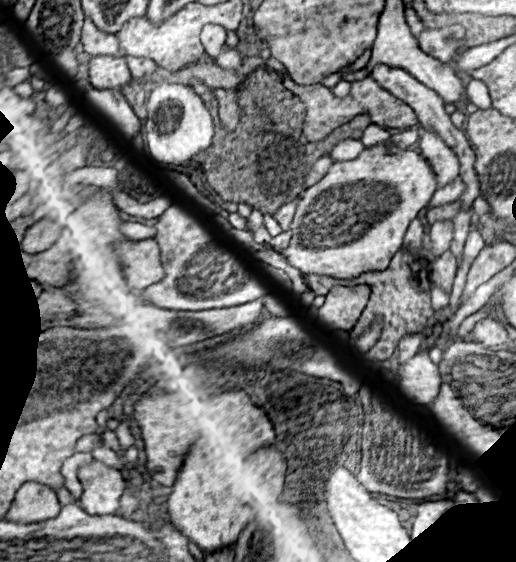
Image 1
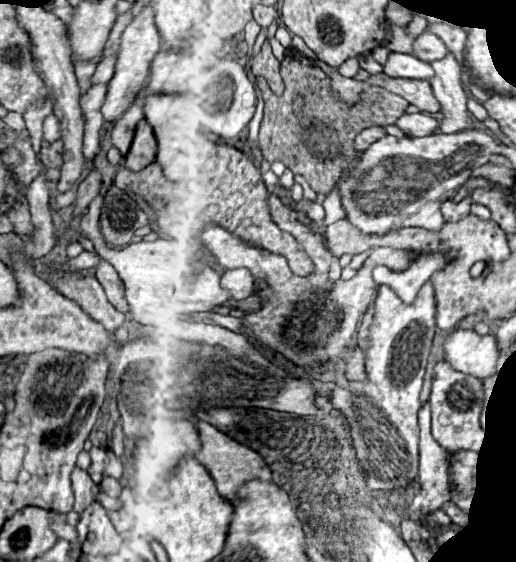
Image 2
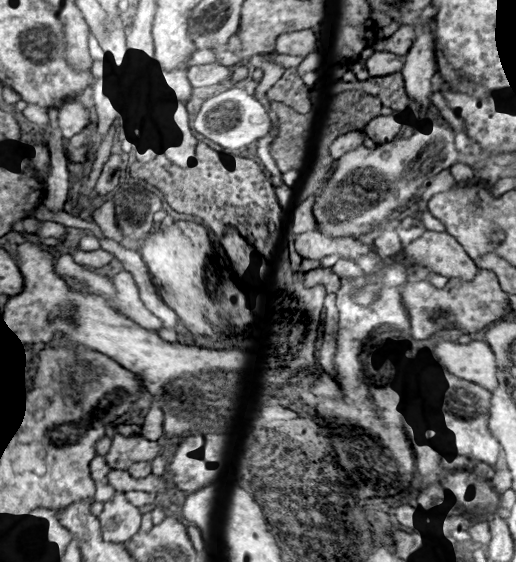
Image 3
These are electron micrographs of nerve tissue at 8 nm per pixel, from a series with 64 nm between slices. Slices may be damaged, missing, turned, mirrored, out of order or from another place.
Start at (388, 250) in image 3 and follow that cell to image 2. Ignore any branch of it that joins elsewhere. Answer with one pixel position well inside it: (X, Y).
(410, 174)

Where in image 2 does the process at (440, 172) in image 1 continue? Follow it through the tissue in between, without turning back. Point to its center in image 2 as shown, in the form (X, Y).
(447, 88)

